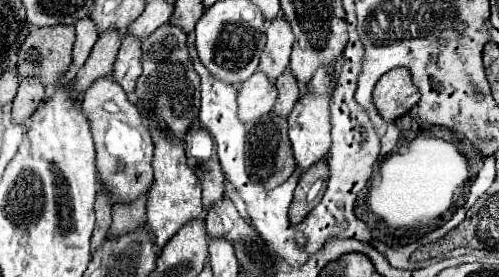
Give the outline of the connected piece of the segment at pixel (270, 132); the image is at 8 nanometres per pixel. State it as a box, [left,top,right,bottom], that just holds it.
[246,113,294,189]

